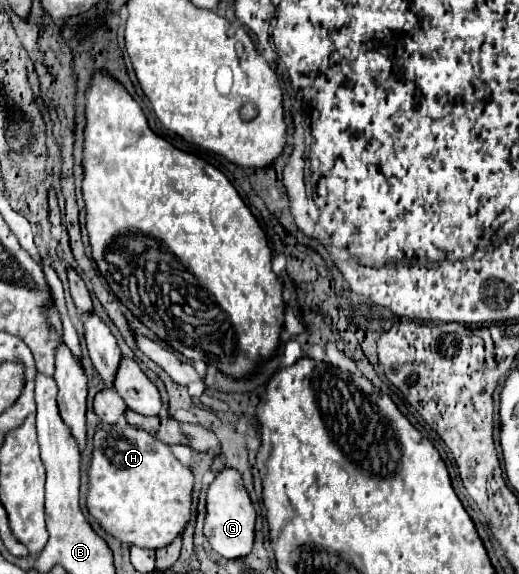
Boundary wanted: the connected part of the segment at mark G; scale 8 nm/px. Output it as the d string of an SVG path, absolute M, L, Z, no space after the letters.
M230 466L218 468L212 480L212 488L206 490L204 536L208 538L210 546L224 558L240 558L242 554L248 554L254 542L254 522L256 522L256 512L244 488L240 472Z

